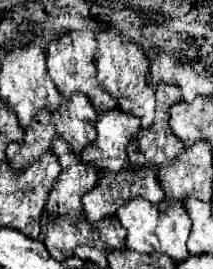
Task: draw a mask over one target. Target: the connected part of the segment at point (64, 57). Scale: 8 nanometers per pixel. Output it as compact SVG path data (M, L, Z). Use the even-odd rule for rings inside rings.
M71 32L71 34L65 34L59 40L49 44L47 70L49 70L49 76L53 78L57 90L63 96L73 96L73 94L79 92L79 94L83 94L83 96L87 96L91 100L91 104L95 106L95 110L99 114L105 114L105 112L115 110L119 104L97 82L95 54L97 54L97 42L95 42L95 36L91 32Z

